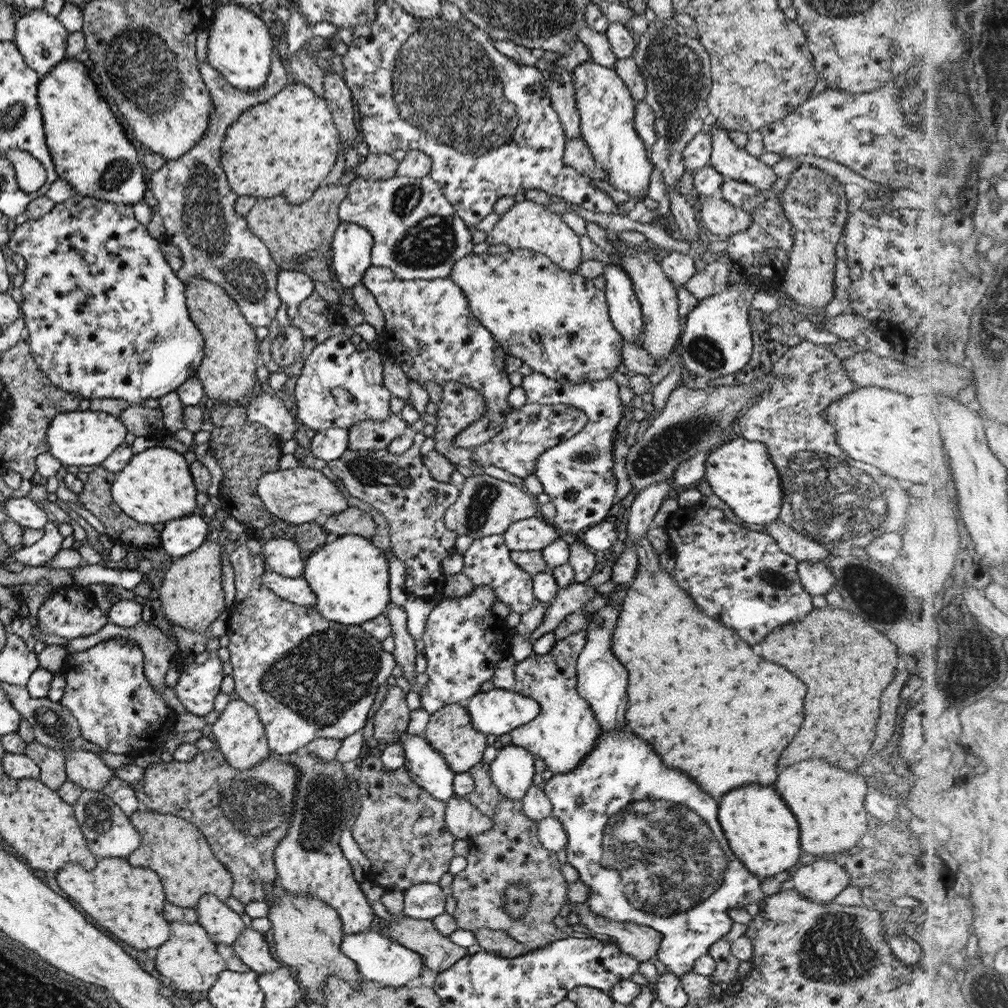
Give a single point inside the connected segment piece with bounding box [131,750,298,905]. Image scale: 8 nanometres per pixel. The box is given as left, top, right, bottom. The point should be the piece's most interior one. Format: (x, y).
(243, 814)

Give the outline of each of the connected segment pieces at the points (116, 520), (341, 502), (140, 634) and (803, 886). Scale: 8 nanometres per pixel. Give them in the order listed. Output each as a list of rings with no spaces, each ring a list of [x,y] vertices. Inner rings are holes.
[[[102,467],[95,468],[89,472],[87,481],[82,484],[83,489],[76,495],[81,501],[83,508],[87,509],[93,516],[96,516],[99,522],[104,526],[106,537],[113,542],[126,548],[128,552],[139,552],[140,550],[149,550],[149,548],[159,548],[159,533],[149,524],[141,524],[127,516],[113,501],[109,488],[113,483],[114,474],[104,470]]]
[[[302,464],[289,470],[264,473],[259,478],[256,493],[269,514],[291,524],[300,525],[315,521],[321,525],[326,517],[348,507],[346,498],[333,482],[325,478],[319,470],[307,468]]]
[[[106,622],[101,630],[95,634],[79,638],[68,638],[63,646],[67,654],[74,651],[87,650],[91,646],[95,646],[98,642],[109,640],[110,638],[123,637],[133,641],[142,652],[142,669],[144,670],[144,677],[147,683],[153,687],[153,691],[157,691],[163,697],[163,689],[165,689],[163,677],[165,671],[172,666],[171,662],[176,659],[179,650],[175,645],[175,639],[165,635],[158,627],[147,622],[139,622],[135,626],[123,628],[122,626],[115,626],[110,622]]]
[[[817,860],[796,870],[788,885],[805,900],[817,904],[833,902],[839,892],[850,884],[850,876],[841,860]]]

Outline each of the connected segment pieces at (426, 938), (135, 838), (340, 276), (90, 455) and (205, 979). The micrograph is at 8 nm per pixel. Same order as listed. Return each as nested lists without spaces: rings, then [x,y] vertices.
[[[402,914],[395,917],[393,922],[385,922],[387,936],[421,956],[431,974],[447,970],[454,962],[467,956],[465,948],[453,944],[448,937],[437,932],[432,920],[416,920]]]
[[[84,790],[72,804],[75,820],[93,856],[101,858],[126,858],[141,842],[142,836],[130,823],[128,816],[102,791]]]
[[[340,221],[332,236],[329,265],[341,286],[352,288],[360,282],[365,270],[372,265],[371,247],[372,236],[368,230],[354,222]]]
[[[73,411],[57,414],[47,426],[48,453],[65,466],[93,466],[102,463],[124,442],[125,426],[116,416],[105,412]]]
[[[171,922],[169,926],[169,938],[161,944],[161,947],[157,947],[155,968],[168,978],[170,986],[175,986],[177,990],[183,990],[183,992],[209,990],[217,975],[226,969],[225,961],[215,952],[216,945],[197,923]]]

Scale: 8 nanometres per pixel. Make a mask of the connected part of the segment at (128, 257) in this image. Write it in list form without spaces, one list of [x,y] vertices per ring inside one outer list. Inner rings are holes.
[[[76,193],[64,202],[54,204],[51,211],[36,219],[27,219],[17,225],[10,233],[4,249],[20,254],[25,260],[23,282],[21,284],[22,301],[20,316],[29,335],[29,350],[38,369],[49,382],[63,392],[77,393],[86,399],[121,399],[129,405],[139,405],[147,398],[159,398],[167,392],[173,392],[190,376],[195,375],[203,354],[203,337],[186,309],[184,285],[167,265],[158,242],[148,235],[147,229],[134,218],[131,205],[105,202],[97,197],[82,197]]]

